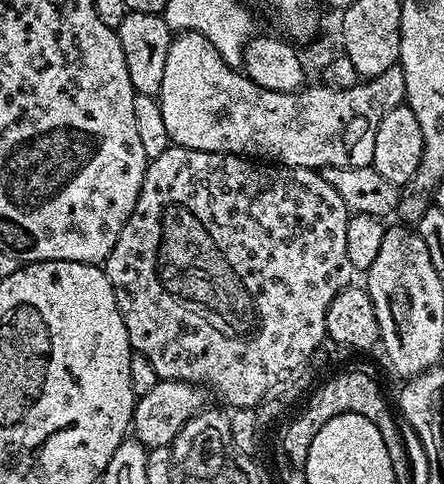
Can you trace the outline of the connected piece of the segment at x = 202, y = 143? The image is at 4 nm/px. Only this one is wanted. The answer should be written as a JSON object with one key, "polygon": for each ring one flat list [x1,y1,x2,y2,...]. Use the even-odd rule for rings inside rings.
{"polygon":[[189,30,177,33,170,44,170,52,166,52,166,73,162,76,162,88,158,95,158,101,162,108,162,118,165,121,166,132,169,133,173,145,190,148,198,151,214,151,216,153,239,154,241,157,249,157,253,160,267,160,272,164,281,166,301,166,307,170,317,172,323,171,324,167,330,168,362,168,371,166,374,160,374,136,378,132,378,124,382,124,382,116,394,108,405,105,406,84,403,80,398,80,398,70,396,66,386,68,382,76,374,76,367,80,362,80,356,87,350,91,330,88,323,84,305,85,299,90,290,92,274,92,270,88,262,88,254,84,245,74,231,66,228,66,222,56,204,36]]}

